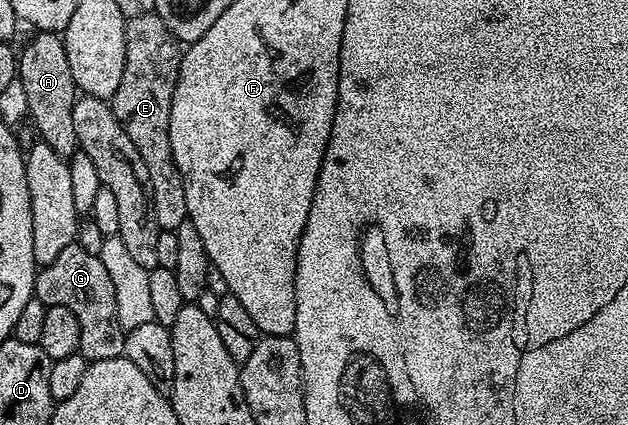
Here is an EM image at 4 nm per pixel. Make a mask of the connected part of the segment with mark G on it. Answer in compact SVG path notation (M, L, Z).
M77 242L64 246L51 264L37 269L33 299L47 308L68 306L68 310L76 314L76 322L80 322L78 351L87 362L123 355L126 332L120 326L120 318L116 318L116 286L112 286L112 277L101 255L85 251Z

